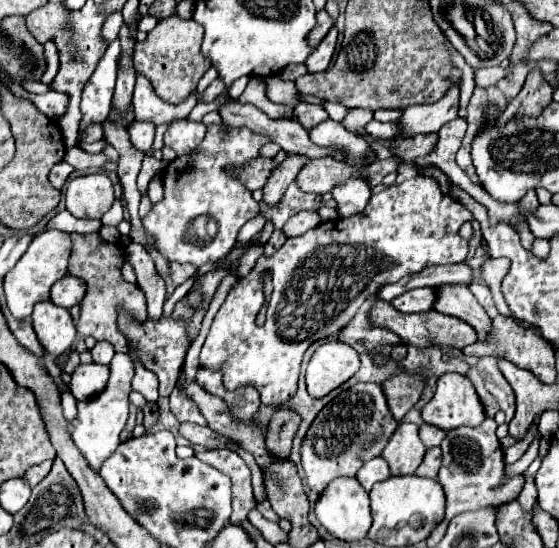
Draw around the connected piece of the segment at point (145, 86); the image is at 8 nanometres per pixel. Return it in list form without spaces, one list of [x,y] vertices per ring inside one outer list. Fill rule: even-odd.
[[[136,72],[136,88],[134,88],[132,106],[134,106],[134,120],[154,122],[158,126],[164,122],[186,118],[190,114],[190,110],[196,106],[196,92],[192,96],[188,96],[188,100],[184,100],[184,104],[176,104],[176,106],[164,104],[154,94],[148,78],[142,76],[140,72]]]

